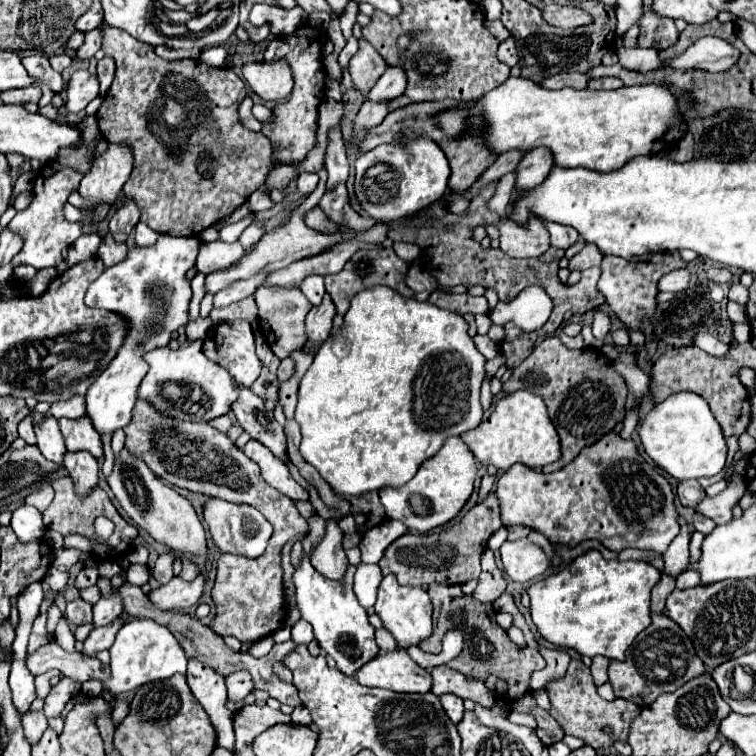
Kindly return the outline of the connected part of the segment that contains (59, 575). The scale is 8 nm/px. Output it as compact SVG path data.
M49 568L48 574L44 581L48 580L48 584L53 592L59 592L66 587L66 583L68 583L68 571L59 571L56 568Z

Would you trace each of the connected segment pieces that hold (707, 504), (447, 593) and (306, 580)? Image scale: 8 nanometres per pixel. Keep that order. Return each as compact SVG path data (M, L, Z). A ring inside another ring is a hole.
M734 475L732 481L728 483L728 487L716 495L716 497L704 497L698 505L696 505L696 511L704 517L710 517L716 525L724 525L732 519L732 507L734 503L740 501L740 497L744 495L744 479Z
M430 585L428 595L430 595L432 605L434 605L434 635L430 639L426 639L426 643L422 643L420 649L426 651L426 653L438 655L442 651L442 637L444 637L444 633L454 629L452 621L446 617L446 613L454 611L454 609L456 611L464 611L466 613L466 627L464 627L464 645L466 647L446 667L458 669L466 677L474 677L478 681L486 681L490 675L500 677L508 685L506 693L502 695L502 701L508 703L508 711L520 711L522 699L526 697L526 701L528 701L528 697L532 695L532 687L530 687L532 673L546 667L546 661L538 653L538 649L532 649L532 647L518 649L518 645L510 641L508 633L496 623L494 607L490 603L480 603L474 597L464 595L458 585Z
M306 557L302 559L300 567L294 571L296 607L300 609L302 619L314 627L314 637L318 645L336 661L338 669L348 677L354 677L362 665L366 665L380 653L374 641L374 627L368 623L366 609L358 603L352 591L354 571L356 569L350 565L344 581L338 583L322 577Z

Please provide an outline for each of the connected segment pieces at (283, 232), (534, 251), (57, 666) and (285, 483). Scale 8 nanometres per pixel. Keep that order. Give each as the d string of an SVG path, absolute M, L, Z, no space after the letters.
M322 167L322 169L318 171L318 177L320 177L320 183L318 183L316 191L310 193L310 197L300 205L300 209L294 211L292 219L290 219L284 227L266 233L266 235L258 241L256 249L254 249L250 255L246 255L236 267L230 267L230 269L226 269L226 271L216 271L216 273L206 275L206 291L208 291L208 293L218 293L222 287L228 287L228 285L234 283L234 281L250 279L250 277L254 277L254 275L258 275L258 273L262 273L262 271L266 271L266 273L278 271L278 269L282 269L282 267L288 267L288 265L294 263L294 261L300 261L302 257L310 257L310 255L322 253L322 251L326 251L328 247L332 247L334 243L338 243L332 235L318 235L316 231L310 231L310 227L306 227L306 223L302 223L302 215L304 215L310 207L316 207L316 205L318 205L318 201L320 201L320 191L326 189L326 177L328 177L326 167Z
M502 219L498 223L500 229L500 249L518 259L528 259L528 257L540 257L548 251L550 247L550 233L538 219L530 223L530 231L524 227L514 227L510 219Z
M54 641L42 645L32 655L26 655L26 667L34 675L58 671L62 677L70 677L80 683L88 679L98 679L104 683L110 677L109 665L102 665L96 657L86 657L78 651L68 653Z
M250 441L244 449L244 453L254 461L258 463L260 471L262 471L262 477L268 485L272 485L274 489L278 489L280 493L284 493L286 497L290 497L292 501L308 501L308 491L302 489L290 475L288 467L280 461L280 459L274 459L274 455L270 455L270 451L266 451L266 447L262 447L262 443L258 441Z

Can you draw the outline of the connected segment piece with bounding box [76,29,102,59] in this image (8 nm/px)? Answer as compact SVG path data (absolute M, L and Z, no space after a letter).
M96 29L96 31L92 31L92 33L86 33L84 45L76 51L78 59L90 59L90 57L100 49L100 43L102 43L102 39L100 39L100 29Z

